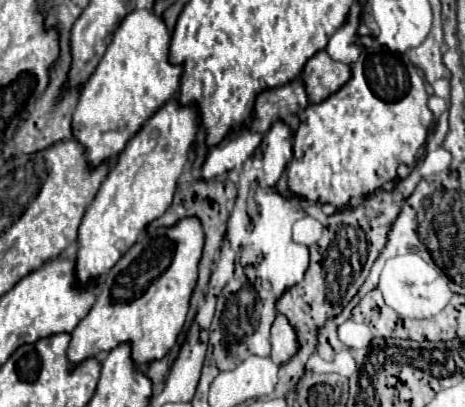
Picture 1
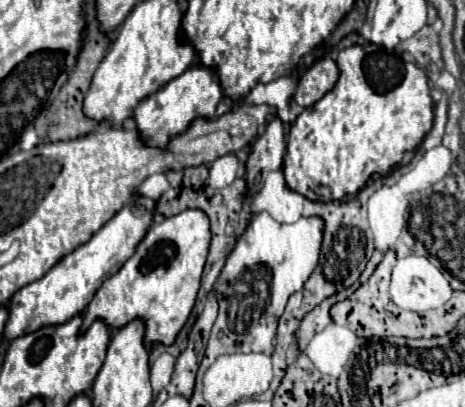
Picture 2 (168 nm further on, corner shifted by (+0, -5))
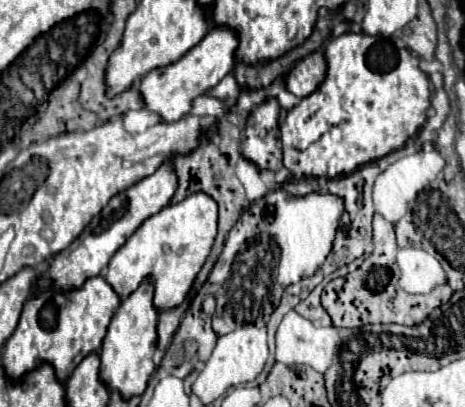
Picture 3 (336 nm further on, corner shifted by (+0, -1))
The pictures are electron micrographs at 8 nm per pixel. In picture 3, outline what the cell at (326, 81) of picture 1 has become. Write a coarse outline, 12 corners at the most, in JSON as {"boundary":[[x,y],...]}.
{"boundary":[[317,50],[293,66],[285,86],[305,98],[327,76],[325,54]]}

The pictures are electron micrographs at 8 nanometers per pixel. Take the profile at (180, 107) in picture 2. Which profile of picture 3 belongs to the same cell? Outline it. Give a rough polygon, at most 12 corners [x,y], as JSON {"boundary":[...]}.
{"boundary":[[215,26],[139,94],[175,122],[235,68],[237,36]]}

